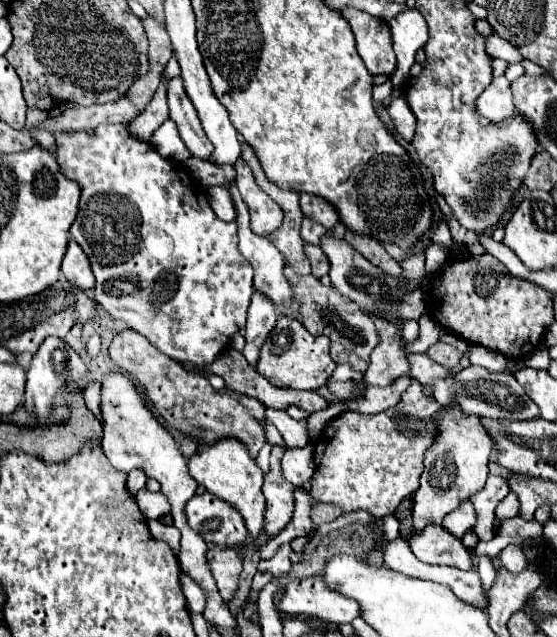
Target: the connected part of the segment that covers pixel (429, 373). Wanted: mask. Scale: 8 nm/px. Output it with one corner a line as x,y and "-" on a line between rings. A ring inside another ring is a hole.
409,354
409,368
411,378
417,378
423,386
433,384
433,398
441,406
457,402
467,414
481,414
483,418
497,420
531,420
539,416
537,404
525,394
523,386
513,378
511,372
489,372
481,366
469,366
457,376
449,376
449,370
433,362
427,354

